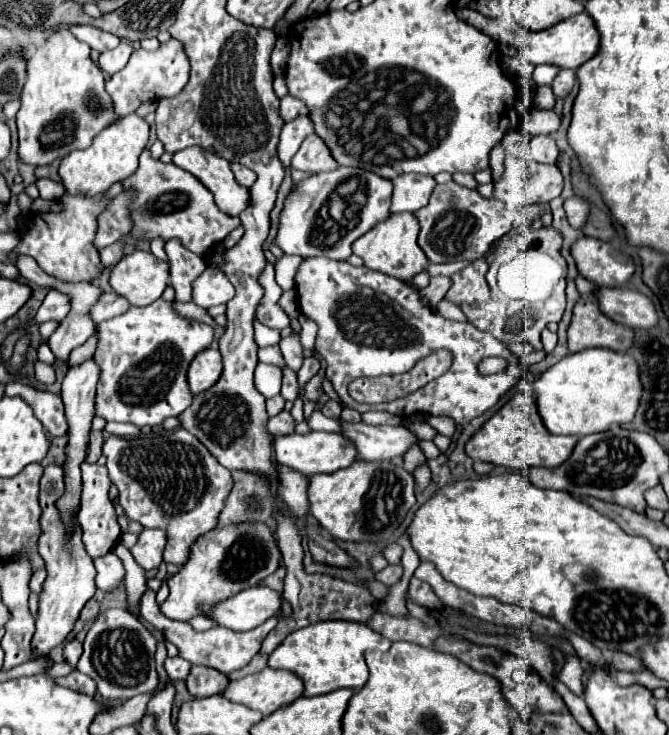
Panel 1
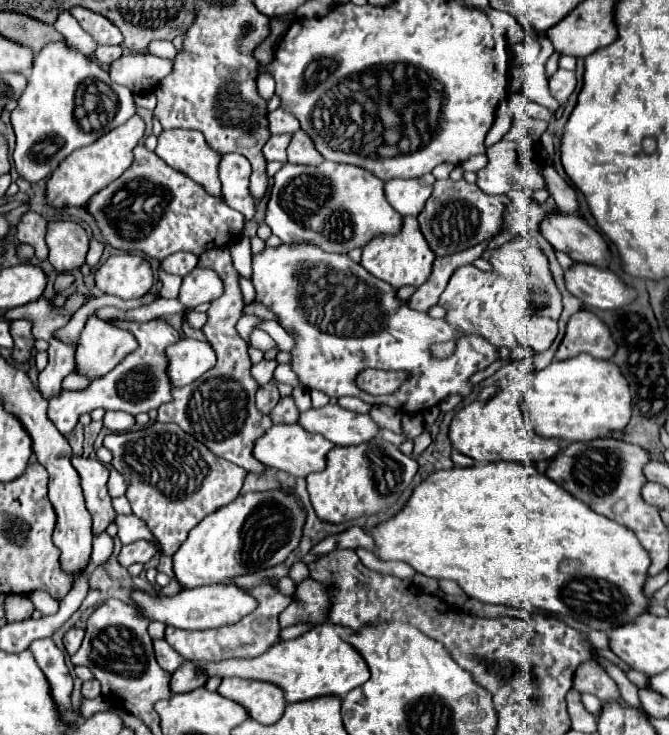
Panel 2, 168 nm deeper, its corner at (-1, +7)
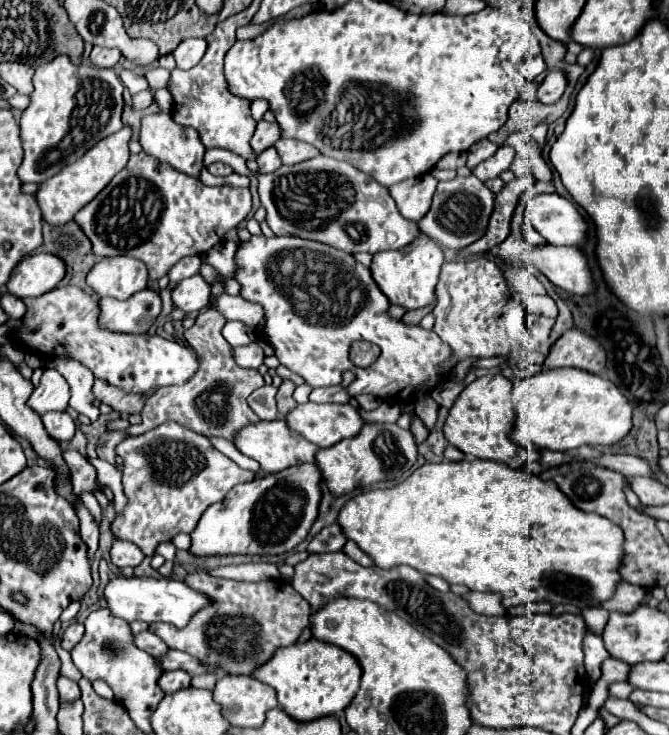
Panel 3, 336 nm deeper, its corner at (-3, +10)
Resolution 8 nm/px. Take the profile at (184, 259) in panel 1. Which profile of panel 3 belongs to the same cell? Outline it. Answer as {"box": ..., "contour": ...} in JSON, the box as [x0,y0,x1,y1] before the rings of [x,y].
{"box":[169,256,201,282],"contour":[[[185,256],[183,260],[179,260],[177,264],[173,264],[171,266],[171,270],[169,270],[169,280],[171,282],[181,282],[181,280],[185,280],[185,278],[189,278],[189,276],[193,276],[193,274],[197,274],[199,272],[199,268],[201,268],[201,256]]]}

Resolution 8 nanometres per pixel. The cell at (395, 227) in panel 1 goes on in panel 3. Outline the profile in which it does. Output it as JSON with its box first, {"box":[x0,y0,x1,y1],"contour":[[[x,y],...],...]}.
{"box":[371,234,445,310],"contour":[[[419,234],[411,244],[407,244],[401,250],[375,254],[371,262],[371,274],[391,304],[399,304],[411,310],[411,308],[427,306],[433,300],[433,290],[435,290],[443,260],[445,258],[441,256],[441,248],[429,236]]]}

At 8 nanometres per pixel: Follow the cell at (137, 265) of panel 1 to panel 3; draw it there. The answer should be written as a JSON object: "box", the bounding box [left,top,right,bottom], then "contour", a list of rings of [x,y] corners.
{"box":[87,256,147,300],"contour":[[[115,256],[99,260],[87,274],[87,286],[97,296],[127,300],[135,292],[147,288],[147,266],[131,256]]]}

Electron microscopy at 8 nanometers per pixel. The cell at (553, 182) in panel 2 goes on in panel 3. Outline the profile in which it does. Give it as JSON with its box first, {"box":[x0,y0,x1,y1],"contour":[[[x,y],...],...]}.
{"box":[505,132,553,182],"contour":[[[515,132],[507,138],[505,144],[511,144],[517,152],[515,162],[513,162],[513,172],[515,176],[525,176],[525,174],[533,174],[535,180],[539,182],[553,182],[553,172],[549,168],[549,164],[545,162],[541,148],[537,146],[537,142],[531,138],[529,132]]]}

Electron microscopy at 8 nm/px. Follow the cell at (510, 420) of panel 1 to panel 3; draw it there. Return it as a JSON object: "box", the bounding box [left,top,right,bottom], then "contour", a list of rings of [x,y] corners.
{"box":[443,374,541,468],"contour":[[[497,374],[497,376],[481,376],[459,394],[449,416],[445,420],[443,432],[449,444],[457,446],[461,452],[483,458],[483,460],[497,460],[505,462],[511,468],[523,468],[525,462],[539,460],[541,450],[531,450],[515,444],[511,440],[511,428],[515,424],[515,410],[511,404],[511,382]]]}

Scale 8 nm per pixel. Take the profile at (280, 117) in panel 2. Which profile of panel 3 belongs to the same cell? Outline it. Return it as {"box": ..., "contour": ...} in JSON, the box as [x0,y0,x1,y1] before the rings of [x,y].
{"box":[251,120,281,152],"contour":[[[261,120],[257,124],[257,130],[251,138],[251,146],[255,148],[255,152],[263,152],[265,148],[273,146],[277,140],[281,138],[281,128],[277,122],[265,122]]]}

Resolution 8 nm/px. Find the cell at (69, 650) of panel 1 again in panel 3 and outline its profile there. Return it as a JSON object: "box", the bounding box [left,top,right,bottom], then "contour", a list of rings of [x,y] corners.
{"box":[61,622,85,650],"contour":[[[73,622],[73,624],[63,632],[61,646],[63,646],[65,650],[73,650],[73,648],[81,642],[83,634],[85,634],[85,626],[83,626],[83,624],[79,624],[79,622]]]}

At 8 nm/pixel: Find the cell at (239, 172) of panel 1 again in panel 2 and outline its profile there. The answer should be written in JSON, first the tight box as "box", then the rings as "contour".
{"box":[219,153,255,221],"contour":[[[229,153],[223,155],[219,163],[219,179],[223,185],[223,199],[227,205],[245,215],[245,221],[251,220],[255,213],[254,200],[249,195],[249,175],[251,167],[243,155]]]}

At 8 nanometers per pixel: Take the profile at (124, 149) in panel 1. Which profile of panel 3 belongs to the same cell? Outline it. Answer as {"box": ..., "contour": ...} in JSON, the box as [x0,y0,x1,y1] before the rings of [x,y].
{"box":[35,126,133,226],"contour":[[[125,126],[119,132],[111,134],[109,138],[103,138],[99,144],[95,144],[91,150],[87,150],[75,164],[63,168],[57,176],[51,176],[49,180],[45,180],[39,186],[35,198],[43,212],[43,218],[49,224],[59,226],[59,224],[69,222],[91,198],[95,198],[111,182],[111,178],[117,172],[121,172],[121,168],[129,162],[131,134],[133,134],[133,130],[129,126]]]}

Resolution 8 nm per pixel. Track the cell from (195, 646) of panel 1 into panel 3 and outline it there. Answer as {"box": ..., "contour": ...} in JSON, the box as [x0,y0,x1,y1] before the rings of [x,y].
{"box":[149,572,311,676],"contour":[[[193,572],[185,578],[191,588],[199,588],[215,600],[221,600],[215,608],[203,608],[191,618],[187,628],[175,628],[171,624],[151,624],[149,630],[155,632],[169,648],[183,650],[207,664],[221,664],[227,674],[243,676],[251,668],[263,664],[271,658],[271,652],[279,646],[295,644],[301,636],[301,630],[309,624],[311,608],[295,588],[285,580],[267,580],[267,582],[241,582],[217,578],[207,572]]]}

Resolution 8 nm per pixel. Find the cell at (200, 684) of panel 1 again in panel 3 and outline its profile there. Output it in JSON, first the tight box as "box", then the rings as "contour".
{"box":[159,670,191,694],"contour":[[[173,670],[173,672],[163,672],[163,676],[159,678],[159,686],[163,688],[165,694],[173,694],[181,688],[189,688],[191,686],[191,676],[183,670]]]}

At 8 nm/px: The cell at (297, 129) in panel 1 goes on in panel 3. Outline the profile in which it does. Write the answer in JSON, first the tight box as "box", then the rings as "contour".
{"box":[257,146,283,172],"contour":[[[271,146],[271,148],[263,150],[263,154],[259,156],[257,164],[259,164],[259,172],[275,172],[277,168],[281,168],[283,162],[281,162],[281,156],[275,150],[275,146]]]}

